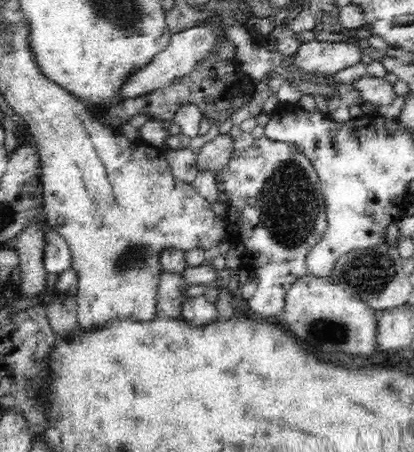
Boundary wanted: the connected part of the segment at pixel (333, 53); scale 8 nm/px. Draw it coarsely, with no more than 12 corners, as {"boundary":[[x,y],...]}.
{"boundary":[[312,39],[294,64],[304,72],[337,74],[361,63],[348,42]]}

